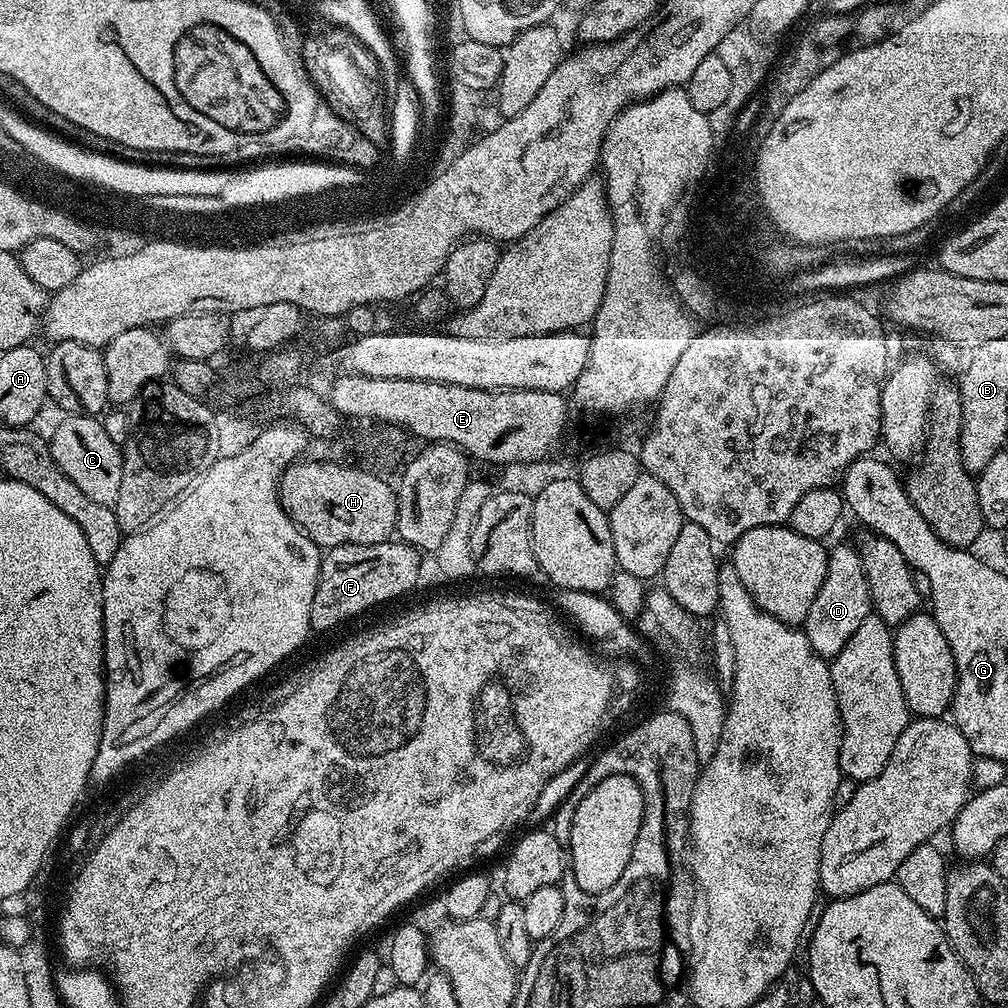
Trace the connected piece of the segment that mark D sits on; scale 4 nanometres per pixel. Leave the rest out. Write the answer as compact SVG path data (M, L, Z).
M840 544L828 553L828 573L810 606L808 616L802 625L808 633L810 646L819 656L834 658L854 638L854 630L862 626L873 615L872 591L864 573L864 560L859 551L848 544Z

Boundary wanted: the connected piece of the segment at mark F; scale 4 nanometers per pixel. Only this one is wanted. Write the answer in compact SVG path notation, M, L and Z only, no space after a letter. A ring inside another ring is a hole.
M387 540L381 544L343 544L329 548L320 561L320 577L310 606L310 622L318 633L408 592L420 576L421 553L409 544Z

